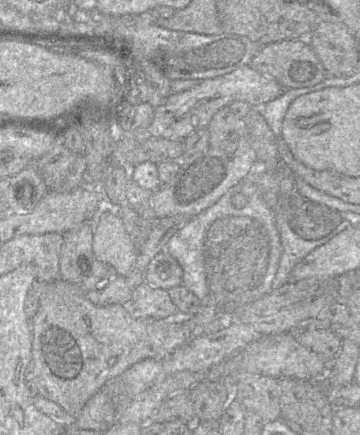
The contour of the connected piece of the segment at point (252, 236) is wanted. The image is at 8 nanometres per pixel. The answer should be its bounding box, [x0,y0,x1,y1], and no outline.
[25,216,270,419]

